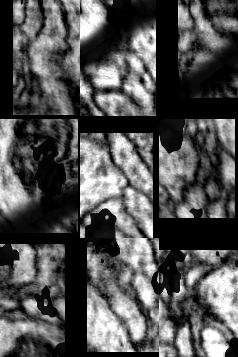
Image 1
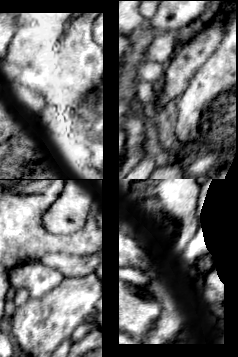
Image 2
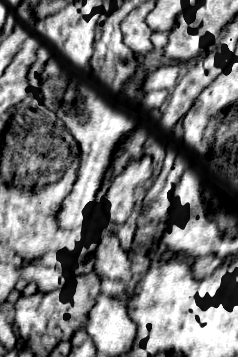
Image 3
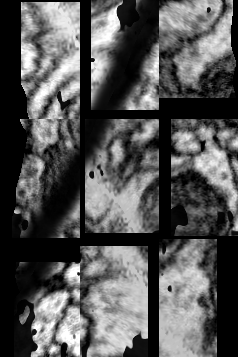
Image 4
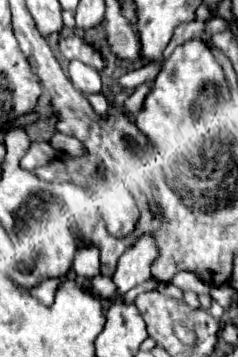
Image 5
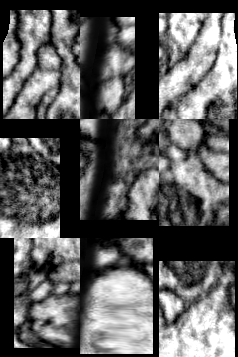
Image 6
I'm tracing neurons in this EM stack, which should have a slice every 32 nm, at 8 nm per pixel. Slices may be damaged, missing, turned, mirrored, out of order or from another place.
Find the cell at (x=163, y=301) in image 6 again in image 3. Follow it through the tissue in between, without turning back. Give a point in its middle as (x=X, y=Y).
(x=205, y=266)

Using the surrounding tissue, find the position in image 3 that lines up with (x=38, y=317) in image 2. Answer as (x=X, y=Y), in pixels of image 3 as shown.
(x=41, y=310)

